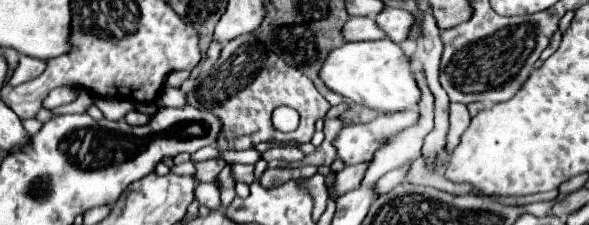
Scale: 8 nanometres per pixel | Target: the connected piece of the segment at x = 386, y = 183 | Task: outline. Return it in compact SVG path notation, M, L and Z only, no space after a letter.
M409 164L403 166L403 168L397 168L393 172L387 172L381 180L377 180L377 184L375 184L375 196L381 196L381 194L389 192L391 188L395 188L397 184L401 184L405 174L407 174L407 170L409 170Z

